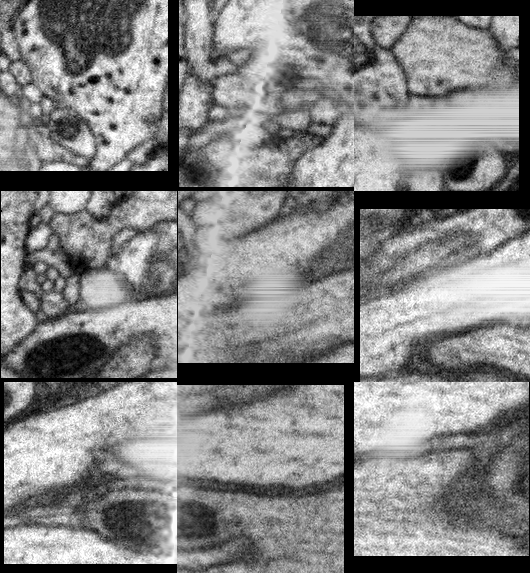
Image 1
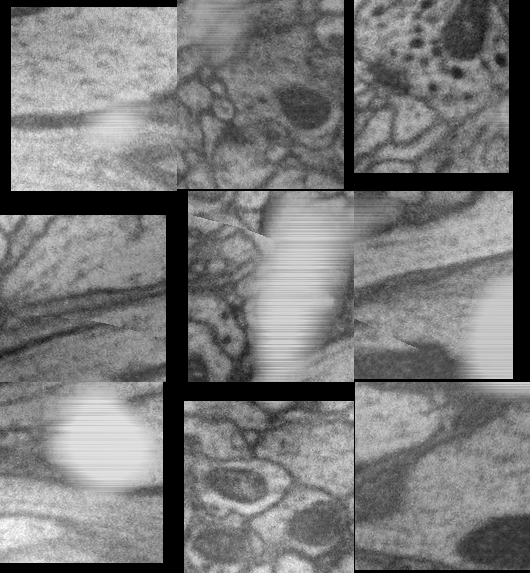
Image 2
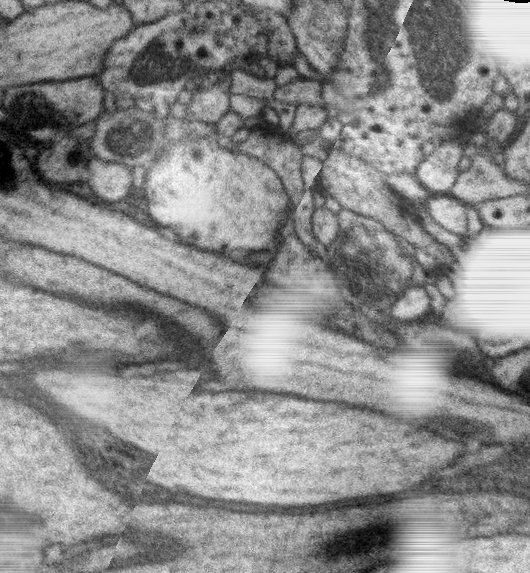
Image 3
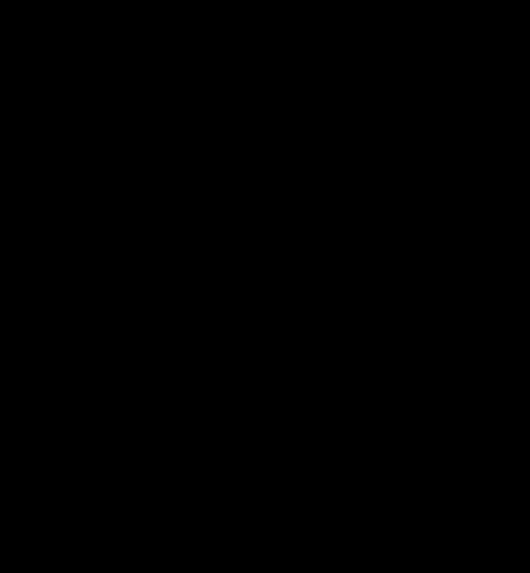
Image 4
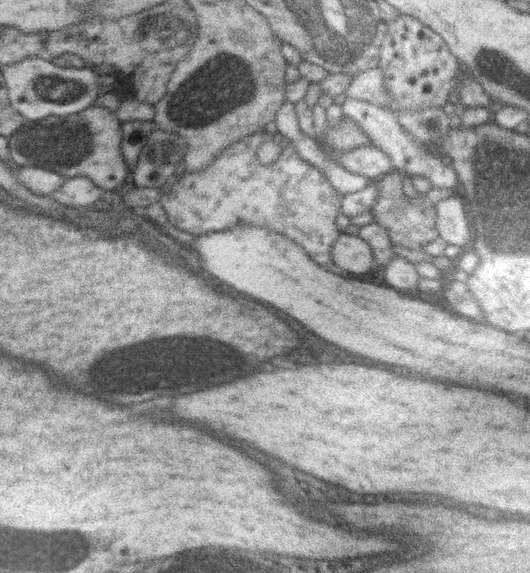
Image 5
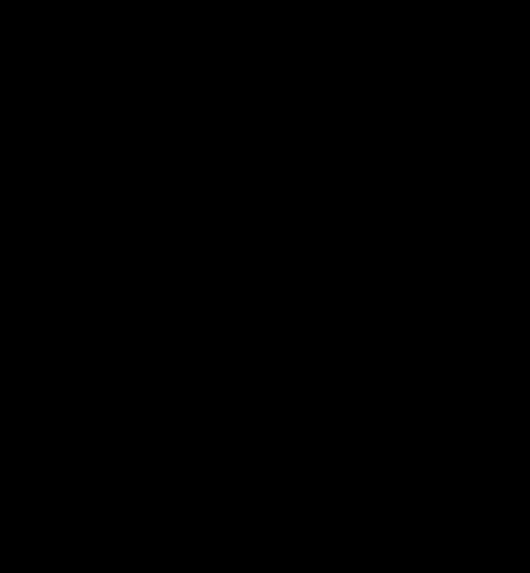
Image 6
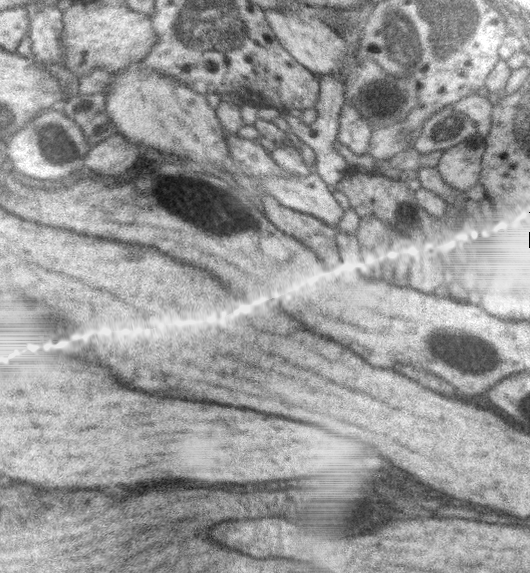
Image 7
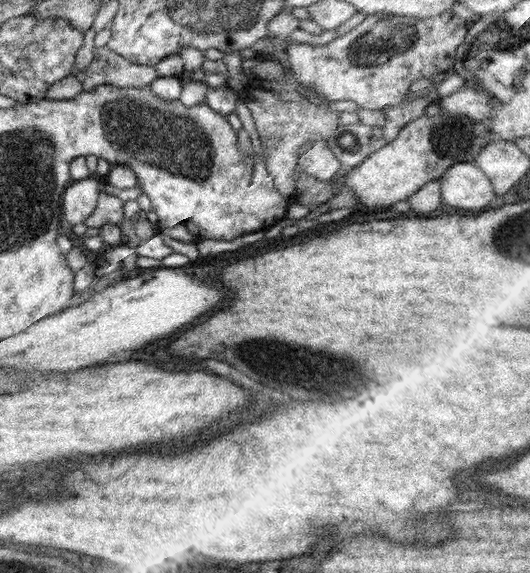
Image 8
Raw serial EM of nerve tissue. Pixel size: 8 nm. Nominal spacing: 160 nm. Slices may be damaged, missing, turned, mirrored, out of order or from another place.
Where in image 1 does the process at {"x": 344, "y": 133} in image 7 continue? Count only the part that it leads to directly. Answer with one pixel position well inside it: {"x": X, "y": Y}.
{"x": 196, "y": 97}

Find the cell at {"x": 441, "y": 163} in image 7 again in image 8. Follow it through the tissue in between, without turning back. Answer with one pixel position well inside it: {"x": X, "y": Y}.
{"x": 80, "y": 201}

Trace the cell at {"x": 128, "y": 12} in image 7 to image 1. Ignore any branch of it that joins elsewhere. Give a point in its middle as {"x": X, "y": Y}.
{"x": 440, "y": 55}

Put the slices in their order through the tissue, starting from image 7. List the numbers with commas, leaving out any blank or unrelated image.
7, 1, 3, 2, 5, 8

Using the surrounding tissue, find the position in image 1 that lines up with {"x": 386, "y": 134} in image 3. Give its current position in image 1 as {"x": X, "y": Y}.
{"x": 122, "y": 113}

